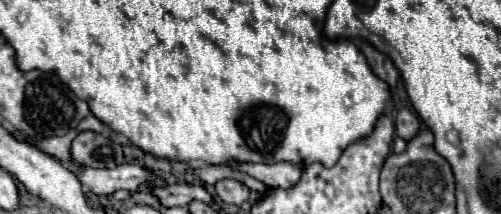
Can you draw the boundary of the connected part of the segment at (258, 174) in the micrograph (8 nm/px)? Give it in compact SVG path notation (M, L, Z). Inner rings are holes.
M229 161L229 167L259 179L267 187L287 189L293 187L301 177L301 169L297 165L289 165L287 161L279 161L277 165L237 165L237 161Z

